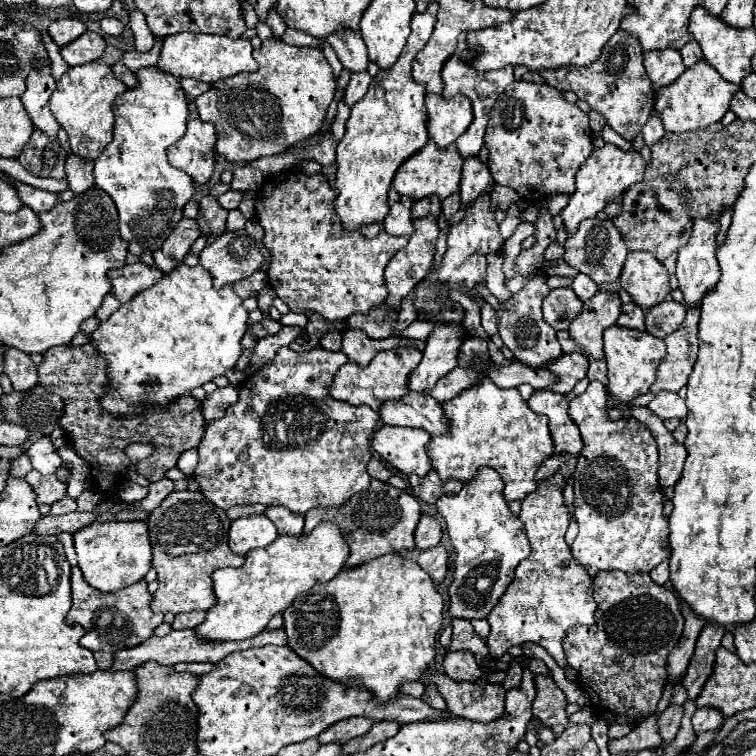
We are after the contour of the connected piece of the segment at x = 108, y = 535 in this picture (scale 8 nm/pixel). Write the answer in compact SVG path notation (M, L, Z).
M93 522L73 534L79 568L85 580L99 592L115 592L145 578L151 568L151 544L145 522Z

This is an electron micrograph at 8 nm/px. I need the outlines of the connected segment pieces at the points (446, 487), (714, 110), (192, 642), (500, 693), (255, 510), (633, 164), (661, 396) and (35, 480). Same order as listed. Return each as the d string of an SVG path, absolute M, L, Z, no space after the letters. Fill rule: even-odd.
M429 472L425 478L413 474L408 477L411 490L415 492L417 498L425 500L427 504L435 504L439 496L455 496L461 490L461 482L459 480L449 480L449 482L441 482L439 476L435 472Z
M701 60L695 66L687 68L683 76L679 76L673 84L669 84L667 88L659 88L655 92L655 110L663 120L665 132L699 130L723 118L723 114L729 110L729 100L737 90L741 88L723 80L715 68L711 68L705 60Z
M279 628L279 630L263 630L259 636L251 638L251 640L243 640L243 642L207 642L207 640L199 640L195 636L193 630L173 630L169 632L167 636L163 638L149 638L147 642L135 646L135 648L125 648L121 652L115 652L115 660L113 660L113 666L109 670L133 670L149 660L155 660L163 666L175 666L177 662L221 662L225 656L229 656L231 652L237 652L237 650L247 650L247 648L255 648L255 646L267 646L267 644L277 644L277 646L283 646L287 644L287 636L285 636L285 630Z
M429 670L421 676L421 682L439 688L453 716L487 724L505 712L505 688L491 684L487 676L475 682L453 682L445 674L433 674L433 670Z
M235 506L235 508L229 508L227 514L231 516L231 520L237 520L237 518L243 518L243 516L253 516L253 514L263 514L265 508L263 506Z
M613 144L595 148L591 152L591 156L585 160L585 164L579 168L577 188L569 198L569 204L561 210L561 218L563 218L567 234L575 234L581 220L595 218L609 202L619 200L629 186L643 180L643 172L645 172L645 160L641 158L639 152L635 152L635 150L623 152L621 148L617 148Z
M659 392L651 402L649 410L653 410L661 418L685 418L687 406L685 400L677 392Z
M31 470L25 480L33 486L33 490L37 492L37 504L53 504L57 500L61 500L65 496L67 486L63 482L57 480L55 474L51 476L43 476L35 470Z

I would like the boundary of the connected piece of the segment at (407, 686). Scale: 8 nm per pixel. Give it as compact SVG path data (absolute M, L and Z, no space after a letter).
M405 682L401 688L405 696L413 696L413 698L421 698L425 692L425 686L421 682Z

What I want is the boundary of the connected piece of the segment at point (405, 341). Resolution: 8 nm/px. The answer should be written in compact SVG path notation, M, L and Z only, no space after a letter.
M347 330L343 334L341 350L347 354L349 362L353 362L357 366L367 366L377 352L399 346L411 346L411 348L423 350L425 342L423 340L411 340L411 338L404 338L403 336L373 340L363 330Z

